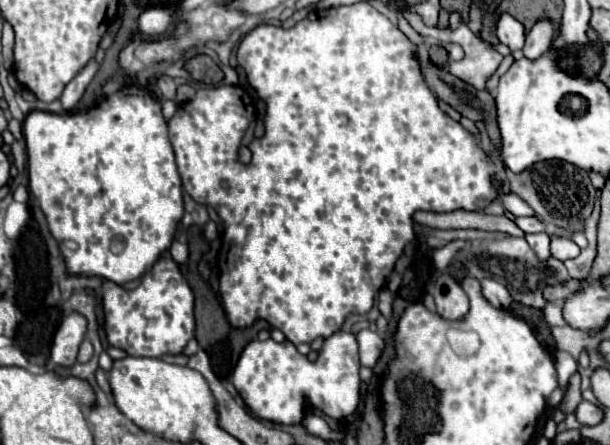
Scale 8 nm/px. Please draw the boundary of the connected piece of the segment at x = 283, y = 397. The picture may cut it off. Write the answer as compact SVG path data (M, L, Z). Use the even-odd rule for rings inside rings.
M337 331L325 339L323 349L317 355L317 361L311 362L307 357L299 355L293 343L275 343L267 341L251 341L233 371L233 385L249 411L257 415L257 419L281 423L281 425L297 425L305 416L305 399L325 415L347 421L361 423L355 415L361 399L361 379L359 379L359 347L353 333Z

